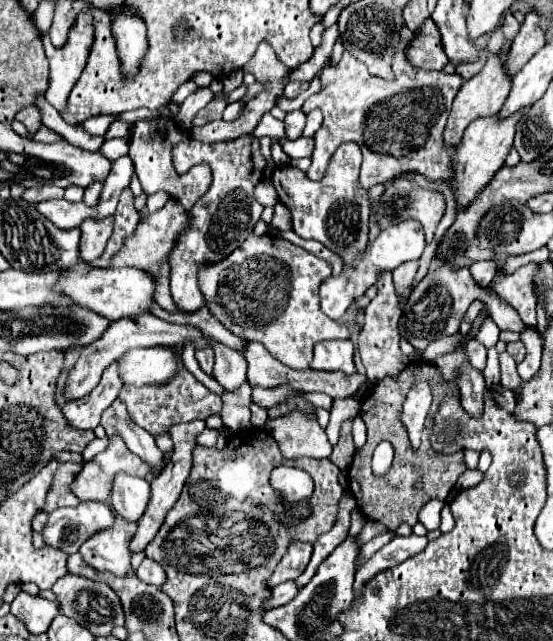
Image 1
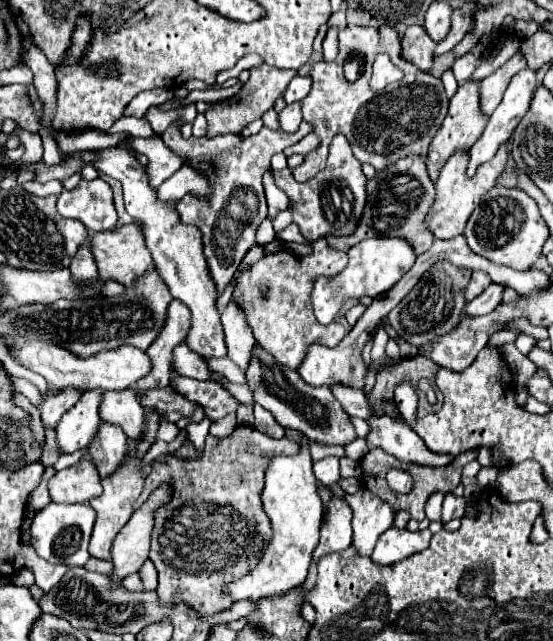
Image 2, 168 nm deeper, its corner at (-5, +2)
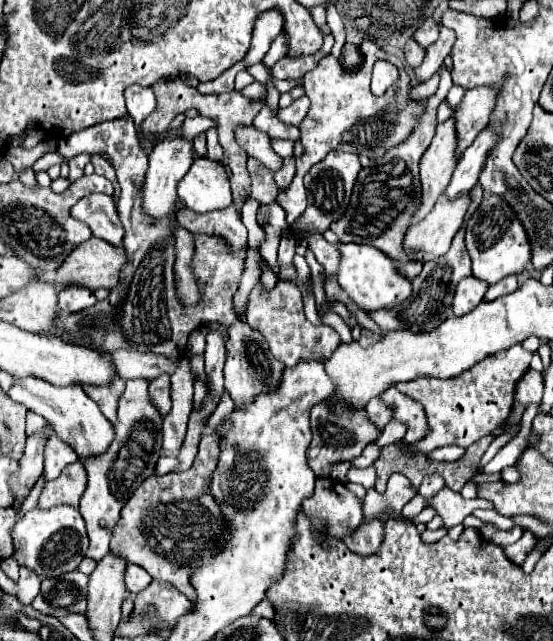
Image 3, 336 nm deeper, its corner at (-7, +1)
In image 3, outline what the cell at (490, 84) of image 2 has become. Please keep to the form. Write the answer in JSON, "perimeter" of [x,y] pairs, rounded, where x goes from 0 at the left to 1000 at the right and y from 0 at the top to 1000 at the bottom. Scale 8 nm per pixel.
{"perimeter":[[[859,136],[841,142],[837,154],[819,173],[826,189],[826,245],[855,223],[855,217],[881,198],[895,164],[895,142],[884,136]]]}

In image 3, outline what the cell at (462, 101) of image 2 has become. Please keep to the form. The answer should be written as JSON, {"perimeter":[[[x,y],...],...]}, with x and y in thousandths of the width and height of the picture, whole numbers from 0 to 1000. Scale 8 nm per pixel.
{"perimeter":[[[808,186],[805,192],[790,195],[790,207],[761,245],[758,257],[758,276],[761,276],[761,323],[750,329],[740,351],[758,348],[790,317],[794,304],[812,289],[812,276],[823,264],[826,245],[823,245],[823,189]]]}

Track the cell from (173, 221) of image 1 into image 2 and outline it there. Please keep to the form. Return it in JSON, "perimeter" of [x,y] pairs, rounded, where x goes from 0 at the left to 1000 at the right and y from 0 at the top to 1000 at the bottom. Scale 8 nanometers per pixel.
{"perimeter":[[[244,346],[226,349],[219,356],[208,356],[208,359],[168,365],[165,368],[165,393],[172,399],[183,437],[212,437],[226,446],[241,446],[259,427],[280,421],[280,409],[273,402],[273,393],[262,384],[259,359]]]}

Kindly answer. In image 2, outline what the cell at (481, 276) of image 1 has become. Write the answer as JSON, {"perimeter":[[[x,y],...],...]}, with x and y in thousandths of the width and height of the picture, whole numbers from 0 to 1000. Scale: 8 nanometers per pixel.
{"perimeter":[[[855,424],[855,431],[852,431],[852,440],[848,440],[848,446],[844,446],[844,452],[841,452],[841,462],[844,462],[844,471],[848,468],[855,468],[859,462],[866,462],[881,446],[888,443],[888,434],[884,434],[884,427],[877,427],[877,424]]]}

